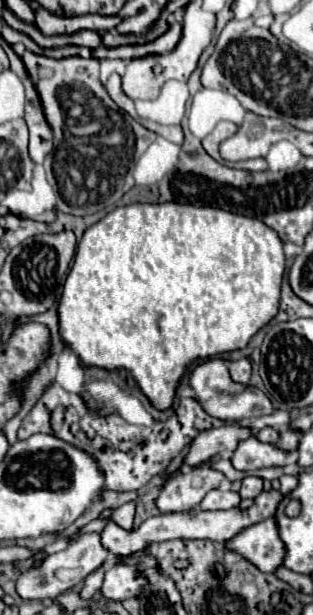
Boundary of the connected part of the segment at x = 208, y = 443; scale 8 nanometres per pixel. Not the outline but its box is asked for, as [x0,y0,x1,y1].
[182,423,250,467]

